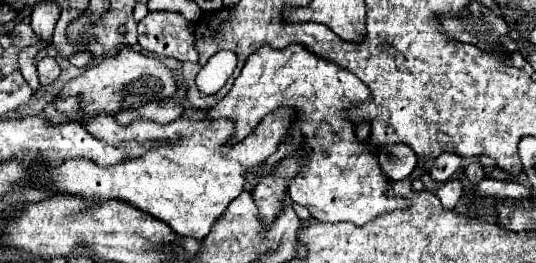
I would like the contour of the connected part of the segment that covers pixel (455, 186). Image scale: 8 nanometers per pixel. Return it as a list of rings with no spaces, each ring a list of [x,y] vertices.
[[[449,180],[437,190],[437,198],[443,202],[445,208],[455,208],[461,198],[461,192],[463,192],[461,180]]]

